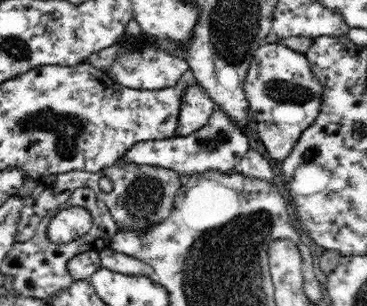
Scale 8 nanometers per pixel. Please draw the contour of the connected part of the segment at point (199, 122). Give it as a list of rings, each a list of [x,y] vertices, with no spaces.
[[[198,84],[185,91],[181,105],[179,127],[175,135],[186,136],[203,127],[217,109],[213,98]]]

